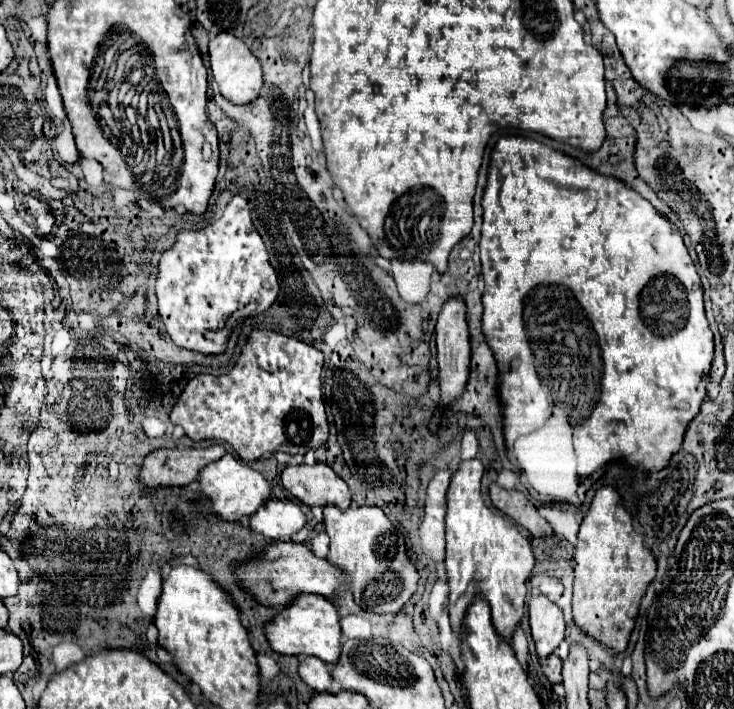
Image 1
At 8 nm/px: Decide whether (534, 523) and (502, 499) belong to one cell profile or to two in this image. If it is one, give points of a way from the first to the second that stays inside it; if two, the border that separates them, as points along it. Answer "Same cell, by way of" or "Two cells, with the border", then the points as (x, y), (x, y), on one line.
Same cell, by way of (519, 507)

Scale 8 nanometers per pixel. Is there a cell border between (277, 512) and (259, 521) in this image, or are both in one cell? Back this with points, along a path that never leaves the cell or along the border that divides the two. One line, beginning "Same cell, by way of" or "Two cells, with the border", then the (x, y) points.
Same cell, by way of (268, 518)

